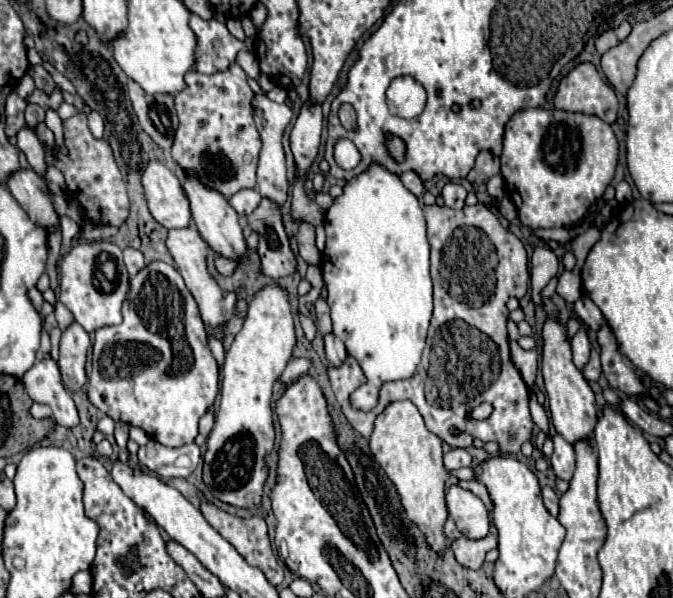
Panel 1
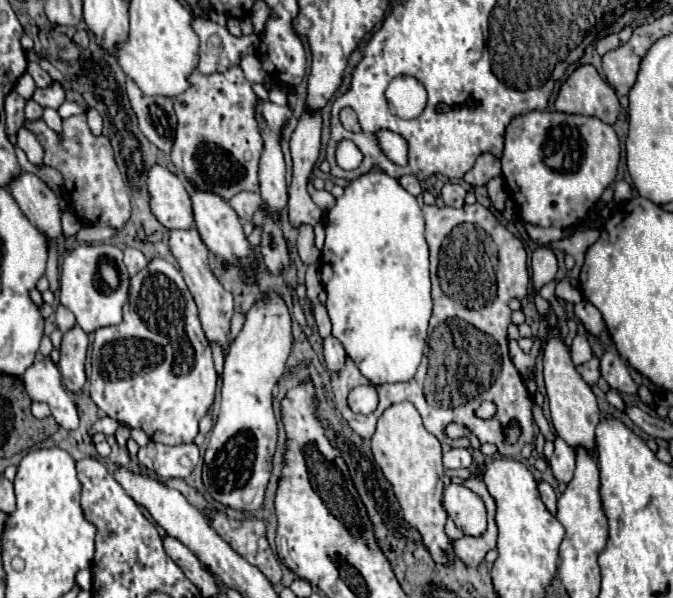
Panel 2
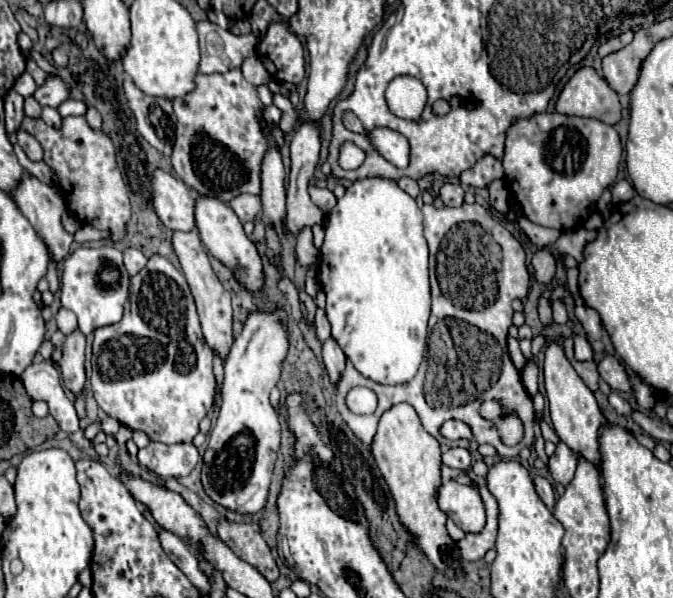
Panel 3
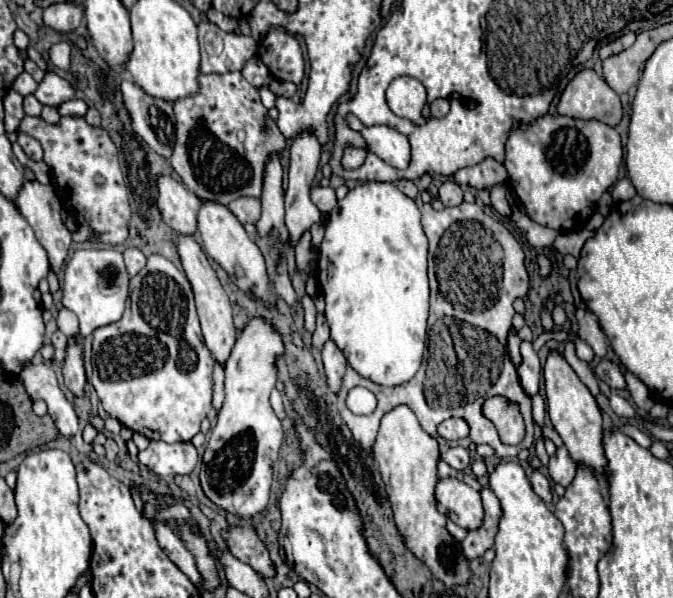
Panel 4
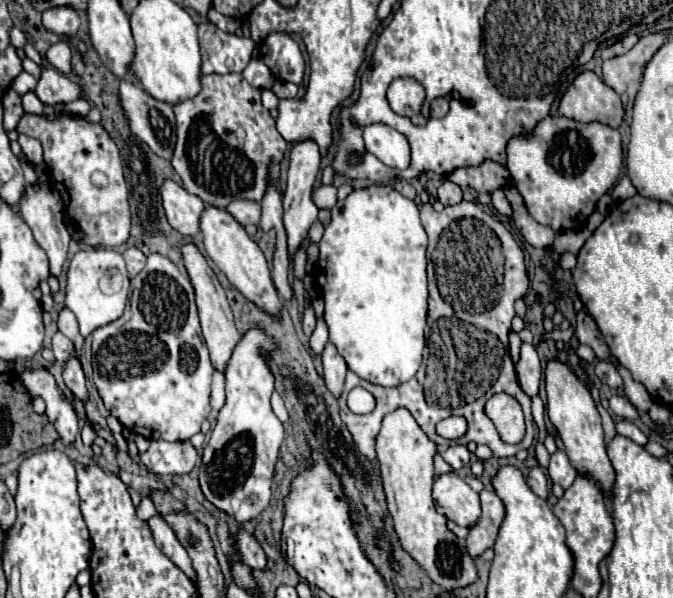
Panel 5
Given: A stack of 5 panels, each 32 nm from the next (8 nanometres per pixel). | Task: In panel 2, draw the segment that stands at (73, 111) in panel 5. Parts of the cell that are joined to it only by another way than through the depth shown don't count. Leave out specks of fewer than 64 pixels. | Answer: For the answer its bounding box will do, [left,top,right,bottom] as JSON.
[58,101,84,119]

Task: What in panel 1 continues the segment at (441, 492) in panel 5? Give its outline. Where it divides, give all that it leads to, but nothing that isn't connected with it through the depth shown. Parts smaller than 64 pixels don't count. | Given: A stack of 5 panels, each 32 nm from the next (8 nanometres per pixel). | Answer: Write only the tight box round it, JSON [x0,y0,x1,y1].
[446,486,490,540]

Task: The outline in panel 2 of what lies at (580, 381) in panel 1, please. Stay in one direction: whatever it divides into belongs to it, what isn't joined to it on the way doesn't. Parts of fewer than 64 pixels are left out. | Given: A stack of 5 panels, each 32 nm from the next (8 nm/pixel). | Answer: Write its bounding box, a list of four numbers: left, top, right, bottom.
[544,326,600,452]

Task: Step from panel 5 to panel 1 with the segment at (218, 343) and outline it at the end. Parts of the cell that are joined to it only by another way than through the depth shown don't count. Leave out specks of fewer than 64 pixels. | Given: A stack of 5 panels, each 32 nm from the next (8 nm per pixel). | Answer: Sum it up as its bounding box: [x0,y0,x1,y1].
[166,224,236,338]

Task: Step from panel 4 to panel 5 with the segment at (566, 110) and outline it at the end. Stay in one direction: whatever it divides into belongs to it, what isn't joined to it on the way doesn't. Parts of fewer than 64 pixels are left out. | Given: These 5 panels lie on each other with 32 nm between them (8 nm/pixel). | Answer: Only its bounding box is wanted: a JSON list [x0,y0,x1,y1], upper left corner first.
[558,70,624,128]

